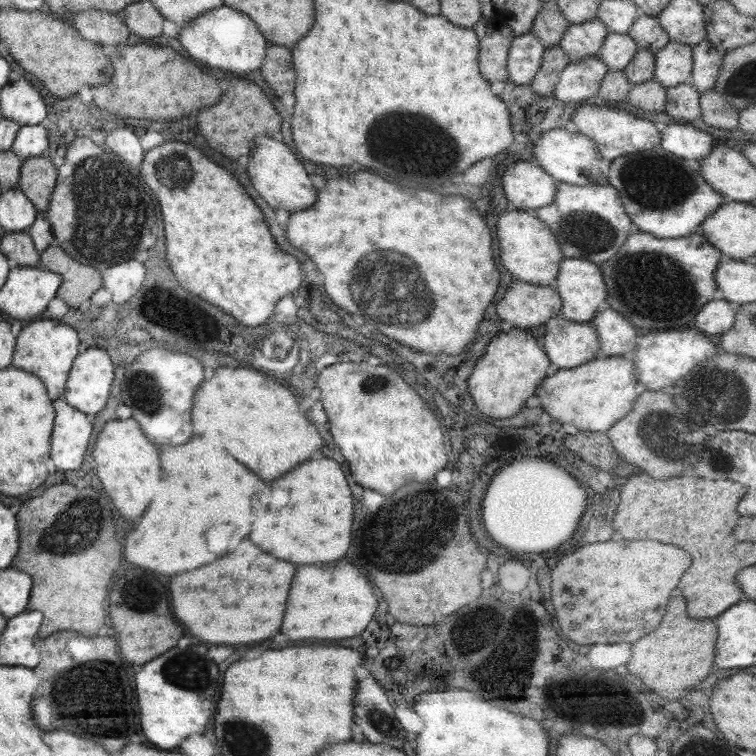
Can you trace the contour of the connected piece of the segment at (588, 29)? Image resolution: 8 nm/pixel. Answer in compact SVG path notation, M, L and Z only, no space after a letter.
M597 18L579 24L569 24L557 46L562 48L570 62L579 61L585 57L596 56L608 32L607 27Z

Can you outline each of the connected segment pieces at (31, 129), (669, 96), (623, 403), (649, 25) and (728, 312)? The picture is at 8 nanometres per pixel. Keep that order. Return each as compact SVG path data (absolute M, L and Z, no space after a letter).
M41 124L20 125L15 132L10 151L23 160L31 156L42 156L47 144L47 133Z
M689 82L667 87L664 111L669 110L673 118L693 120L701 116L699 97L700 92Z
M600 355L572 369L557 369L547 375L535 389L543 412L553 416L561 424L573 424L581 433L604 435L615 422L633 407L641 388L635 378L633 362L627 356Z
M638 14L627 34L639 49L655 54L668 41L668 34L659 26L658 19L649 15Z
M713 299L703 305L695 315L695 326L708 335L724 334L735 321L735 307L725 299Z

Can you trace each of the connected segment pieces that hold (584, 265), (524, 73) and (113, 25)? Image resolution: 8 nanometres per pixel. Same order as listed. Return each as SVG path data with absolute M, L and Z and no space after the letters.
M563 257L553 286L561 300L559 316L571 322L590 322L605 306L605 284L599 268L584 258Z
M531 32L514 36L508 48L508 80L516 85L529 84L539 70L544 46Z
M85 10L73 15L72 27L85 41L121 45L125 43L128 28L118 14L101 12L101 10Z

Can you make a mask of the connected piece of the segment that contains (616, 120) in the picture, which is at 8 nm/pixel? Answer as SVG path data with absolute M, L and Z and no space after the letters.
M581 105L581 108L573 110L571 122L575 124L572 129L595 142L597 152L601 154L602 159L613 160L617 156L631 154L637 150L658 148L661 142L660 133L657 132L651 121L635 117L626 111L612 109L611 105L607 108L605 106Z

